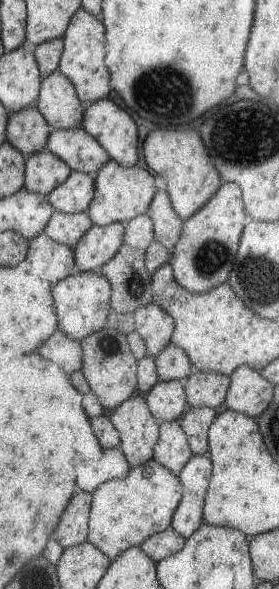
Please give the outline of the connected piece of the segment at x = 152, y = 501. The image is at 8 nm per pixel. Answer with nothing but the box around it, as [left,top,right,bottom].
[87,459,182,561]

